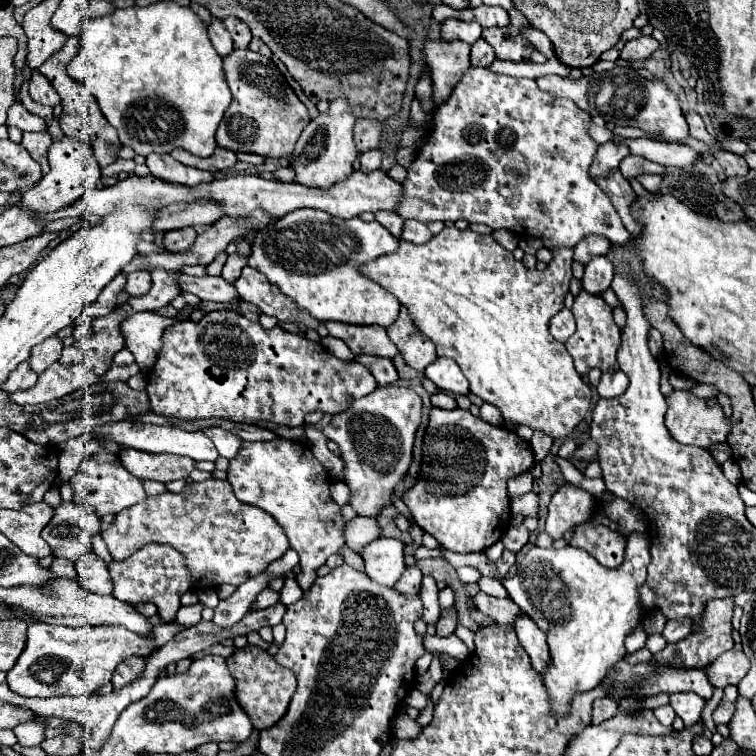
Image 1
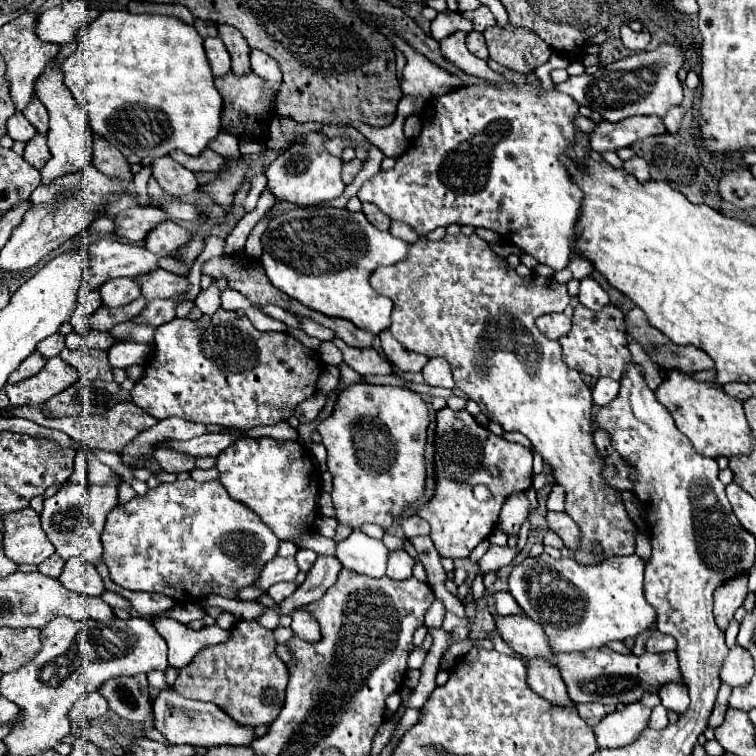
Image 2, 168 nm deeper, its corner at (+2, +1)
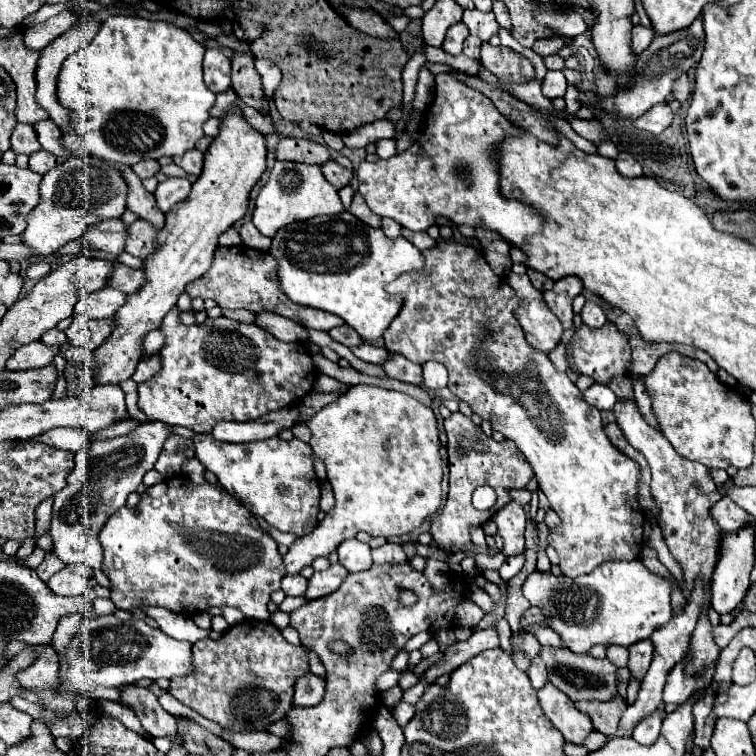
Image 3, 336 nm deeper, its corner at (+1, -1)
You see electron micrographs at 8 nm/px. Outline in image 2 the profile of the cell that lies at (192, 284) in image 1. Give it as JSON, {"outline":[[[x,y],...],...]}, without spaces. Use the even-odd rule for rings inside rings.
{"outline":[[[158,268],[156,272],[150,272],[146,276],[138,276],[136,280],[142,288],[142,294],[148,300],[178,298],[180,294],[184,294],[190,288],[190,282],[186,276],[178,276],[168,270],[162,270],[162,268]]]}

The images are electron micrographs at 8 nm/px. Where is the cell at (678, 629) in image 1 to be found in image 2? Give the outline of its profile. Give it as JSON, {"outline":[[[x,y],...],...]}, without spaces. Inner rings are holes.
{"outline":[[[654,630],[646,642],[646,652],[668,652],[668,650],[676,650],[676,640],[672,640],[672,636],[668,634]]]}

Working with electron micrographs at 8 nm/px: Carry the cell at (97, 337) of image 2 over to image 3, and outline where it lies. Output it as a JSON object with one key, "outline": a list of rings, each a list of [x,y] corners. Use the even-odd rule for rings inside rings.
{"outline":[[[219,246],[215,250],[215,260],[211,264],[211,268],[207,270],[207,274],[203,274],[199,280],[191,282],[187,286],[187,294],[191,298],[211,298],[215,300],[221,308],[243,308],[249,310],[253,314],[257,312],[275,312],[281,316],[287,316],[299,324],[303,324],[305,328],[313,328],[313,330],[323,330],[329,332],[335,326],[345,324],[341,318],[337,318],[335,314],[317,310],[317,308],[309,308],[309,306],[301,306],[295,304],[287,298],[287,294],[283,294],[283,290],[279,288],[279,278],[277,278],[277,262],[269,252],[261,252],[261,250],[253,250],[247,246]]]}

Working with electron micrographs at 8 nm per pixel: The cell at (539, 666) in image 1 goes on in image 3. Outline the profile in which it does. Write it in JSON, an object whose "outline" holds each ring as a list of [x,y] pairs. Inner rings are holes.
{"outline":[[[551,682],[547,686],[543,686],[537,692],[537,696],[543,706],[543,712],[553,722],[553,726],[557,730],[561,730],[561,734],[567,742],[583,744],[587,734],[593,732],[591,718],[587,718],[587,714],[579,712],[575,708],[575,704],[571,702],[571,698],[567,698],[563,692],[559,692],[555,686],[551,686]]]}

